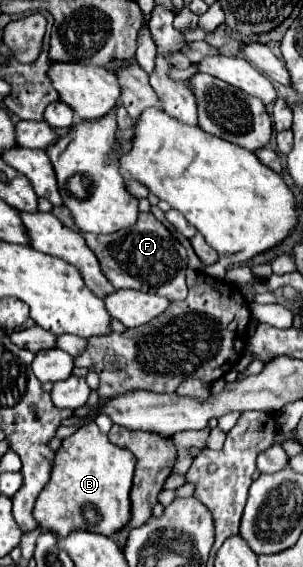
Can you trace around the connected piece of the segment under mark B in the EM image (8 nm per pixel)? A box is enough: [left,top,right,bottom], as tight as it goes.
[34,422,134,538]

